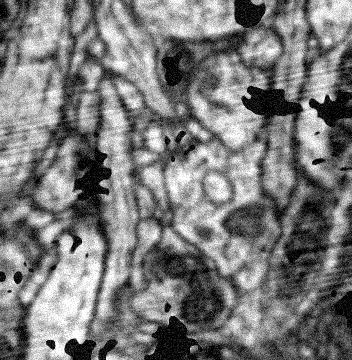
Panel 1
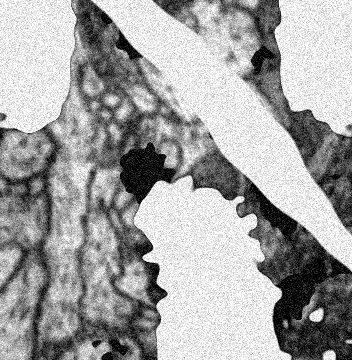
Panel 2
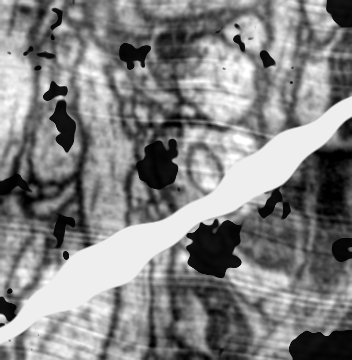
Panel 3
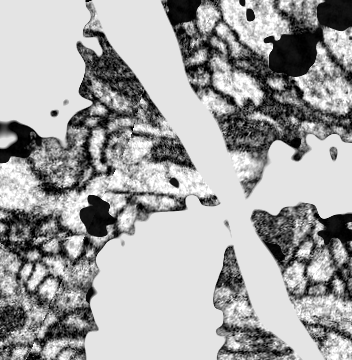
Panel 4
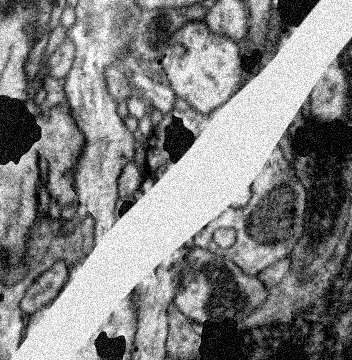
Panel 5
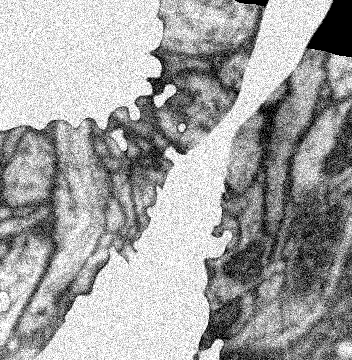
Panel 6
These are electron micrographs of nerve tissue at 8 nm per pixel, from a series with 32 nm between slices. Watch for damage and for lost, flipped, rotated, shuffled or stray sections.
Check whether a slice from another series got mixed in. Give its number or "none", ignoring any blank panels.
4

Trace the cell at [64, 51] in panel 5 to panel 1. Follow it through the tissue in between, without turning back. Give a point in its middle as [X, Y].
[92, 75]

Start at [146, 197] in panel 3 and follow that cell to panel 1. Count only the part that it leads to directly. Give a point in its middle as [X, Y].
[145, 199]

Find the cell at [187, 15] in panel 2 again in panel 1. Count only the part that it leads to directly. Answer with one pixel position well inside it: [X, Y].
[228, 97]

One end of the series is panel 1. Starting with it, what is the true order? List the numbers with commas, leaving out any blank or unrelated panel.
1, 6, 3, 5, 2

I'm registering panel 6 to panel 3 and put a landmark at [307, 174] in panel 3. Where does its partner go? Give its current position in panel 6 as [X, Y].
[284, 199]

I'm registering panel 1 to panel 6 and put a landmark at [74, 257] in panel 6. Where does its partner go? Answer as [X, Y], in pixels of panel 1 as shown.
[123, 253]

